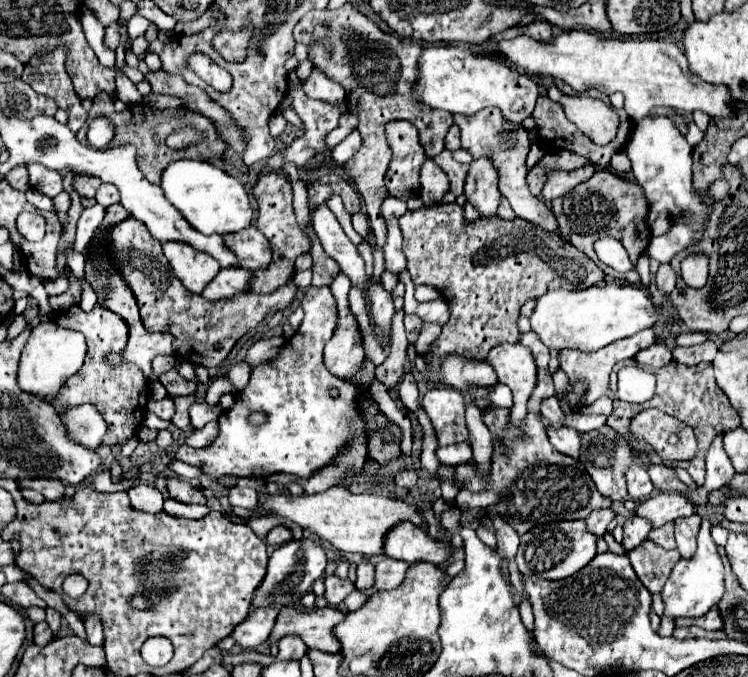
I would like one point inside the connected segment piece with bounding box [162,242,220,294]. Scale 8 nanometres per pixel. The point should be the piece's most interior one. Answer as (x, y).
(195, 271)

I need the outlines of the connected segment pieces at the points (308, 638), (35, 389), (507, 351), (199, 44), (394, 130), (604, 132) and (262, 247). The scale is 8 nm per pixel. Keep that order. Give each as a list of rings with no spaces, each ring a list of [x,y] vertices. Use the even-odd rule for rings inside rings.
[[[286,608],[280,612],[276,626],[272,630],[272,650],[270,654],[277,656],[278,640],[288,634],[300,636],[308,648],[316,648],[322,652],[340,652],[340,642],[334,636],[332,628],[342,622],[346,614],[338,608],[322,608],[312,612],[298,612],[294,608]]]
[[[52,320],[38,322],[34,324],[32,336],[20,358],[20,370],[18,370],[20,388],[30,394],[44,396],[44,400],[56,398],[60,386],[68,380],[68,376],[74,376],[82,368],[84,356],[86,356],[86,338],[82,332],[60,328]]]
[[[522,344],[494,346],[488,354],[488,362],[492,362],[500,384],[510,386],[514,394],[512,422],[518,430],[522,430],[524,418],[528,414],[526,402],[536,388],[536,374],[538,374],[532,350],[528,350]]]
[[[212,26],[202,30],[200,34],[194,34],[190,36],[174,36],[170,42],[166,42],[160,50],[160,60],[162,60],[162,66],[166,72],[172,72],[172,74],[182,74],[184,80],[188,84],[194,84],[198,86],[198,82],[202,82],[200,76],[196,76],[192,70],[186,68],[186,60],[190,54],[194,52],[202,52],[206,56],[210,56],[214,62],[224,62],[222,56],[212,48],[210,40],[214,37],[214,29]]]
[[[392,122],[386,126],[388,146],[394,152],[390,168],[386,172],[386,186],[394,198],[408,200],[418,196],[420,190],[420,166],[426,160],[424,148],[420,146],[416,126],[410,122]]]
[[[554,84],[548,88],[548,96],[554,102],[562,104],[566,116],[596,144],[608,144],[614,140],[620,120],[606,102],[590,96],[566,96],[558,92]]]
[[[254,226],[244,232],[240,230],[236,234],[226,234],[224,240],[228,242],[228,246],[232,246],[232,252],[240,258],[240,262],[244,262],[246,270],[266,268],[272,260],[272,248],[268,238]]]

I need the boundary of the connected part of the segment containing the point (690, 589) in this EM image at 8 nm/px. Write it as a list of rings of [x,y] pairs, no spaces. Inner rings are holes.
[[[704,518],[700,534],[698,534],[696,554],[692,554],[692,558],[680,558],[666,580],[666,586],[662,590],[664,614],[662,614],[662,622],[656,630],[660,636],[672,634],[676,618],[704,616],[724,596],[724,566],[722,566],[722,558],[718,554],[718,546],[714,544],[714,540],[710,536],[710,526],[712,526],[712,522],[708,518]]]

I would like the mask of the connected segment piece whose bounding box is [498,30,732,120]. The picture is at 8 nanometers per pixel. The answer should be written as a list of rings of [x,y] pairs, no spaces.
[[[588,30],[562,32],[550,44],[540,44],[530,36],[516,36],[498,44],[506,60],[528,74],[552,76],[570,84],[576,92],[586,92],[590,88],[610,96],[622,92],[626,96],[626,110],[632,120],[642,120],[654,106],[668,106],[678,112],[702,110],[710,116],[732,114],[732,96],[728,96],[726,86],[712,86],[700,82],[690,74],[686,56],[670,44],[670,56],[666,54],[662,42],[658,40],[610,40],[600,38]]]

